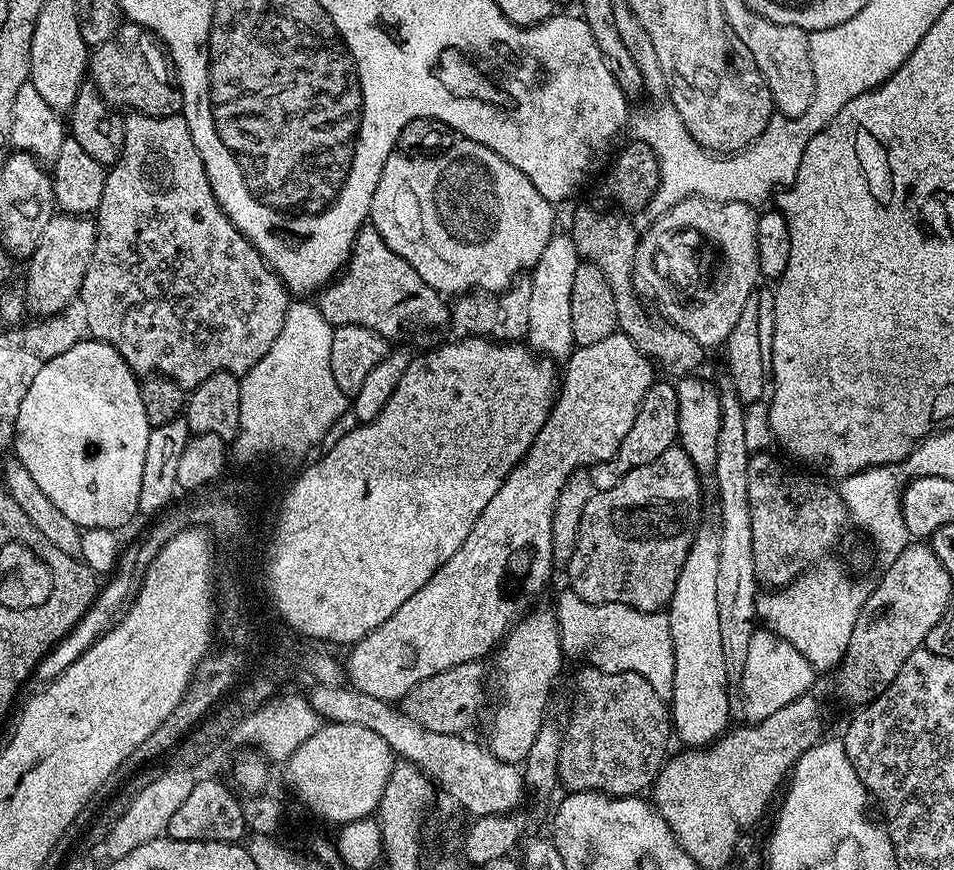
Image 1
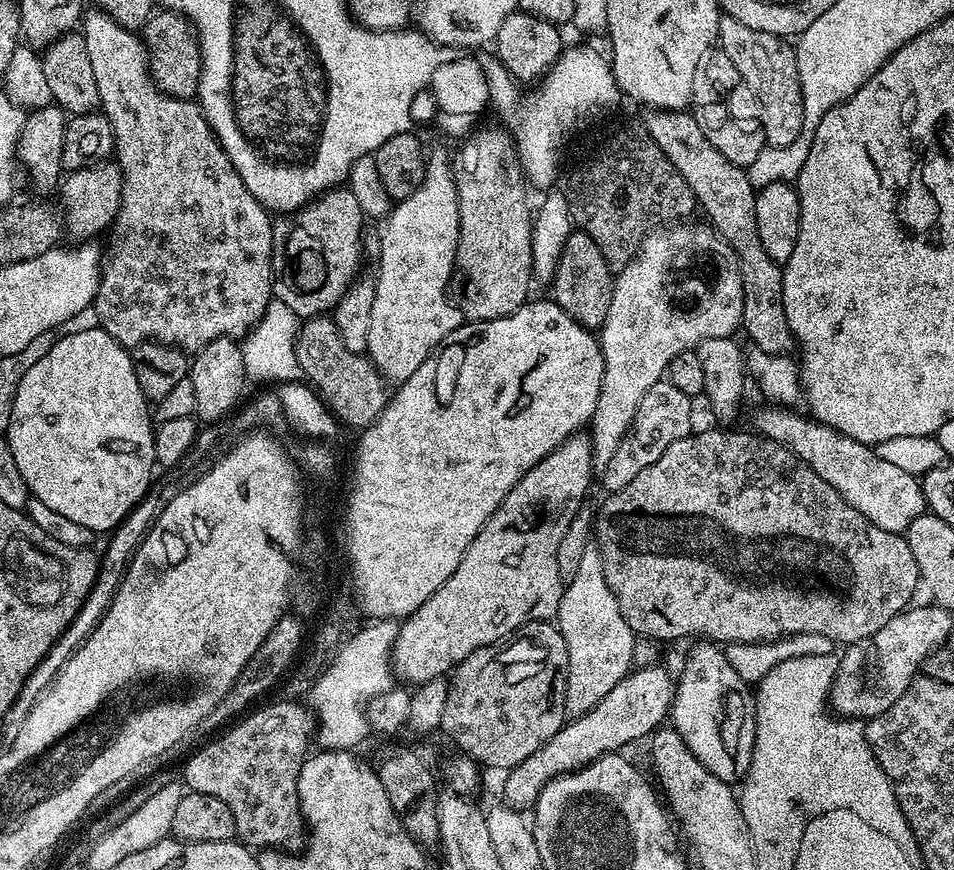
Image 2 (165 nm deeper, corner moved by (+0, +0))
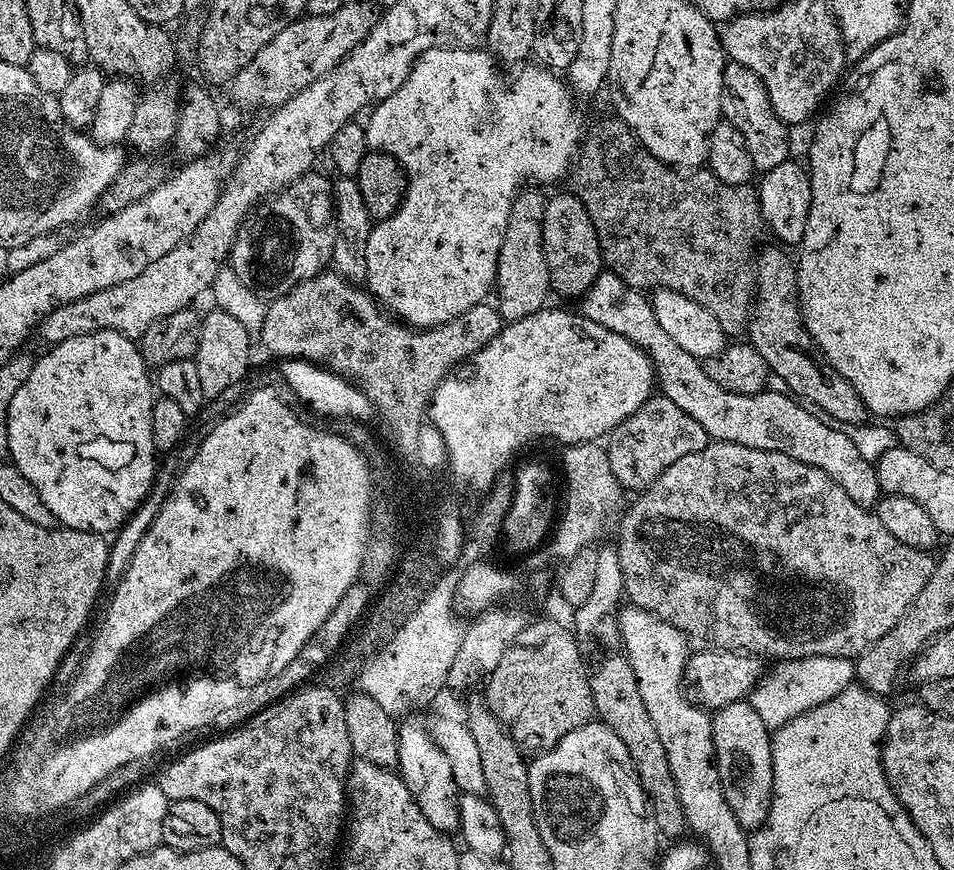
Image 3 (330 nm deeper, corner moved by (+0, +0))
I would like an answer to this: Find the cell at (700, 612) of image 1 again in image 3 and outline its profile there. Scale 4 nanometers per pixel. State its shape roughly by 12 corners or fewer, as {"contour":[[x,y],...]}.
{"contour":[[751,705],[711,713],[720,789],[745,829],[770,810],[770,729]]}

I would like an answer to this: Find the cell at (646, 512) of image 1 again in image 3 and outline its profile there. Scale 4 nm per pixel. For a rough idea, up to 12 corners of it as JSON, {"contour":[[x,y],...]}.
{"contour":[[709,442],[619,517],[700,648],[855,658],[930,582],[838,482]]}

